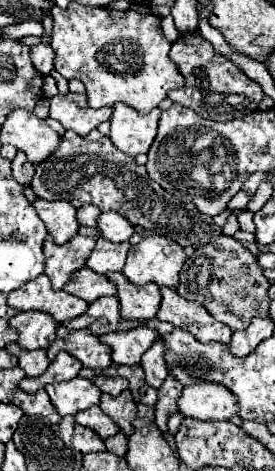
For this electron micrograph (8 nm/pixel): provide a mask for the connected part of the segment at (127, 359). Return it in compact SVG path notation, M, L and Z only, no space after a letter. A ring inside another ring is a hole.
M138 326L126 332L110 332L100 336L102 342L106 342L106 346L112 348L112 360L114 364L124 364L124 366L132 366L132 364L140 364L142 354L154 344L154 340L160 334L148 326Z

